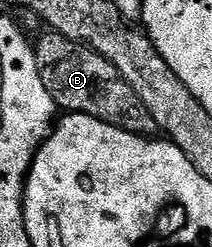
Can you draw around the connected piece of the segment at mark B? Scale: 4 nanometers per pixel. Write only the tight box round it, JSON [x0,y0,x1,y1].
[34,34,157,137]

